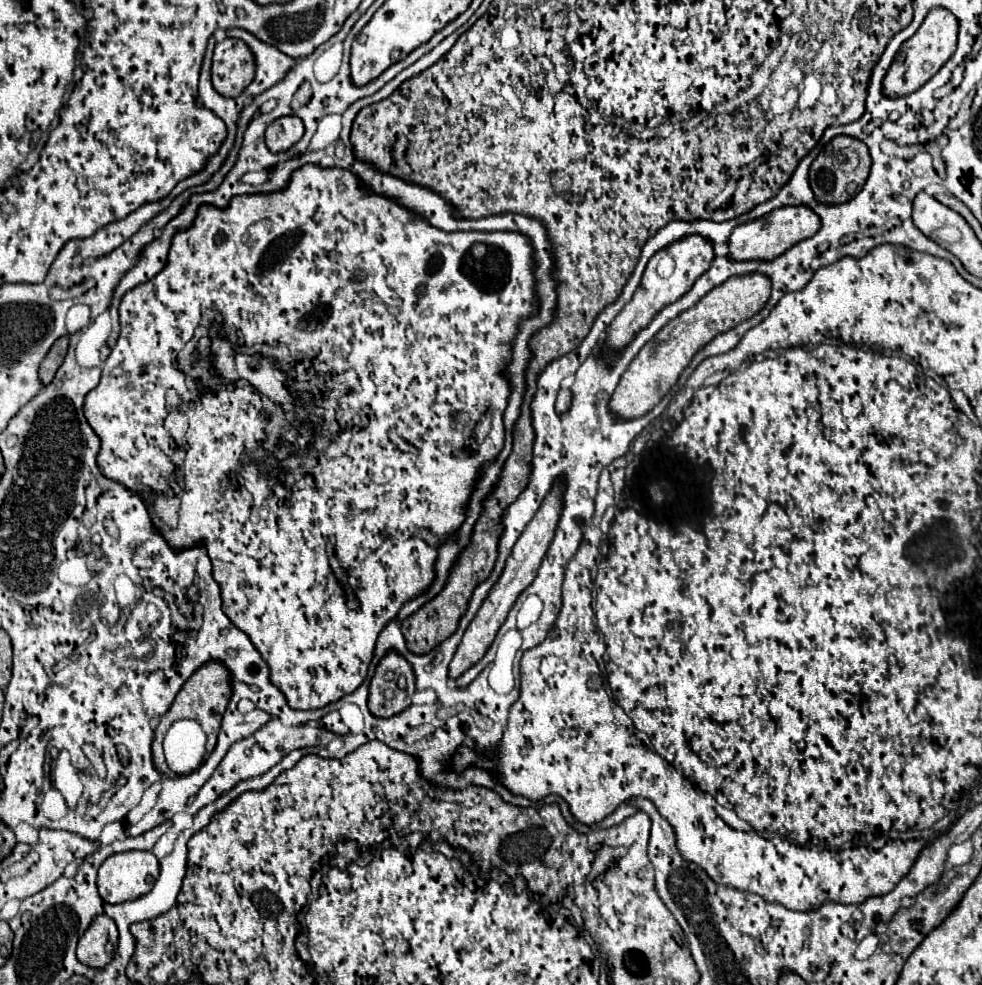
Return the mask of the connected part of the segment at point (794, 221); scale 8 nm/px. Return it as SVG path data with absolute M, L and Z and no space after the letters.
M785 206L779 210L773 210L769 216L747 222L737 226L731 232L729 238L729 260L735 262L747 262L747 260L775 260L781 254L785 254L791 246L799 244L801 240L807 240L809 236L813 236L819 230L819 216L805 206Z

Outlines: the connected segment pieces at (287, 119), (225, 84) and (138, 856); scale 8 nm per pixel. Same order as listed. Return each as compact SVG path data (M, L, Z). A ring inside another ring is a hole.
M281 116L273 120L265 130L265 142L271 152L283 152L291 148L305 132L305 124L299 116Z
M227 37L215 45L211 79L221 96L237 98L255 78L255 58L240 39Z
M131 850L113 854L99 868L99 894L107 904L137 900L151 890L147 882L151 872L159 872L159 862L151 852Z

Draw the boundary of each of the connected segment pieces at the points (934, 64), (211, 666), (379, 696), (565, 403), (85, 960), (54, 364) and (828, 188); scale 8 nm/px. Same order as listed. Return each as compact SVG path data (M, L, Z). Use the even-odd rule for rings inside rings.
M945 8L929 12L919 30L895 54L883 78L883 94L887 98L901 98L913 94L939 72L939 68L953 56L955 46L957 46L957 18Z
M209 662L205 664L203 668L199 668L187 682L185 686L179 690L175 702L171 704L171 708L161 716L161 722L153 734L153 764L155 768L169 776L169 768L165 768L165 758L161 756L161 736L165 736L165 728L169 728L169 724L173 724L173 720L183 720L183 718L189 718L189 720L197 720L201 724L201 728L205 728L205 734L209 736L207 740L207 750L205 750L205 756L203 760L213 752L215 744L217 744L217 732L219 732L219 724L221 724L221 712L225 712L225 704L229 702L229 696L231 696L231 688L229 688L229 672L225 672L225 668L221 668L221 664L217 662Z
M395 652L385 656L369 686L369 710L377 718L391 718L411 706L415 694L415 676L407 660Z
M563 388L563 390L559 392L559 396L557 396L557 414L567 412L569 408L571 408L571 390Z
M101 914L91 922L89 930L81 936L77 944L77 958L85 966L105 968L115 956L117 942L119 932L115 922L109 916Z
M63 336L61 340L57 340L57 342L53 344L53 348L49 350L49 354L47 354L45 360L41 362L41 366L39 366L39 380L41 380L43 386L47 386L47 384L55 378L59 366L61 366L63 360L65 360L67 346L69 346L69 336Z
M837 136L831 140L829 150L821 152L815 162L809 168L809 184L811 190L815 194L815 198L823 204L845 204L851 198L855 198L867 176L869 176L869 168L871 168L871 156L867 146L851 136ZM849 182L851 182L851 194L849 194Z

